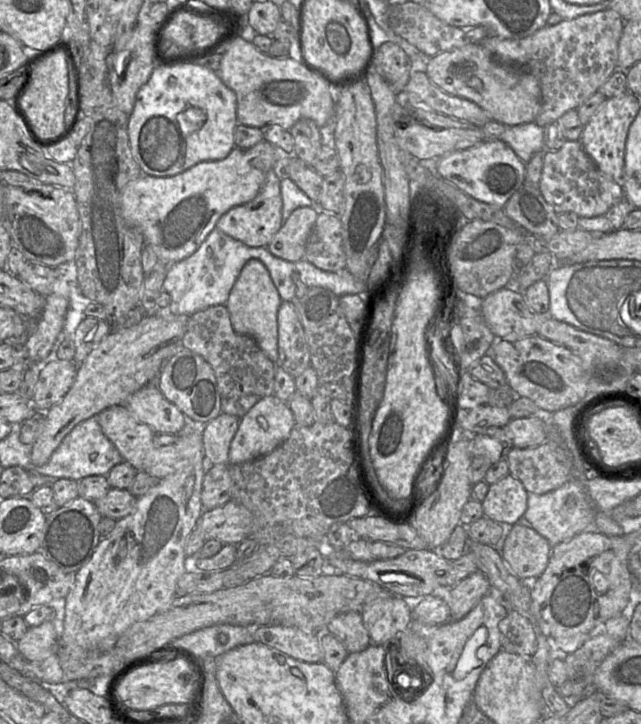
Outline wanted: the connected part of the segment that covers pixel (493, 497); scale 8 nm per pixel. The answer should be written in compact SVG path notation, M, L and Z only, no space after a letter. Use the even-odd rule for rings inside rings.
M511 474L491 484L482 501L484 516L511 527L521 521L527 509L528 492Z

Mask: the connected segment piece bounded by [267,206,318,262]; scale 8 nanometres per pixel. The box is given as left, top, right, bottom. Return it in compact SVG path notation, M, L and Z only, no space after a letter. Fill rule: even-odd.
M302 206L296 208L274 235L267 249L276 257L295 262L305 259L306 242L317 219L318 211Z

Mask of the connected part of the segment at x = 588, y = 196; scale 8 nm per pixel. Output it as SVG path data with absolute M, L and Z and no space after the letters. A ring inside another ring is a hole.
M567 140L559 150L546 150L539 189L557 214L574 212L579 217L605 215L624 198L621 183L603 174L584 151L580 141Z

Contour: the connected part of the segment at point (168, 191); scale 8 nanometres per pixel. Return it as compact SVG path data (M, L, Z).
M266 140L250 148L235 146L222 160L202 161L174 176L156 177L142 174L129 181L121 195L122 215L126 222L137 227L159 259L166 264L176 263L191 256L216 228L220 217L231 208L253 200L261 190L266 175L279 159L279 150Z

